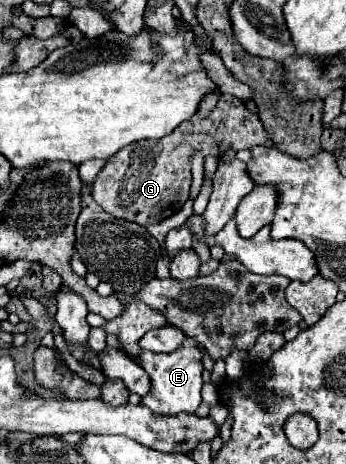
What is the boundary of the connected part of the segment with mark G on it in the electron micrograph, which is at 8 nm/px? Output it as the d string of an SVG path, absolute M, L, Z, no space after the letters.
M220 95L208 117L200 117L196 113L194 119L178 125L178 129L162 137L162 141L140 141L126 145L126 149L114 153L114 157L108 157L102 173L98 173L92 183L92 197L106 213L118 219L134 221L138 225L158 223L178 213L190 197L190 155L194 151L220 157L230 147L240 151L256 145L270 145L258 115L232 95Z

